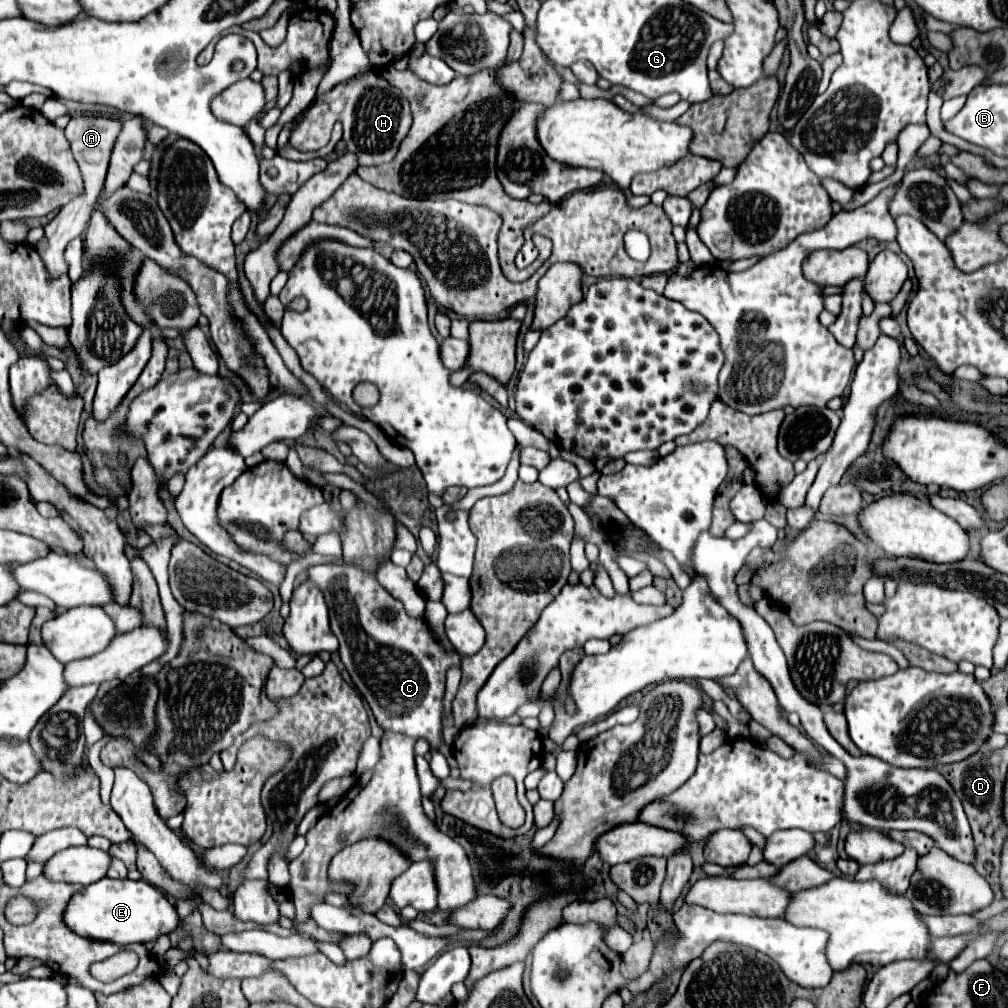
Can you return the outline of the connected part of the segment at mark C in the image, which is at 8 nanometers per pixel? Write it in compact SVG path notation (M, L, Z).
M313 565L307 569L307 577L323 589L325 603L329 607L331 631L339 639L339 655L349 671L355 687L369 703L377 725L383 731L395 731L409 735L413 739L427 739L431 749L437 749L445 757L451 755L451 749L443 743L441 723L443 723L443 693L445 693L445 673L451 665L461 663L461 655L457 651L443 649L441 643L433 637L429 625L421 617L411 617L403 603L391 593L387 593L379 581L355 565Z

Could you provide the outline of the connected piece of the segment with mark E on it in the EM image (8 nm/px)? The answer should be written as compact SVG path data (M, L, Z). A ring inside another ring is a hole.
M103 877L77 891L63 911L63 921L73 933L79 933L81 937L117 945L149 943L161 935L169 935L179 925L177 911L161 889L149 885L147 881L109 877Z

